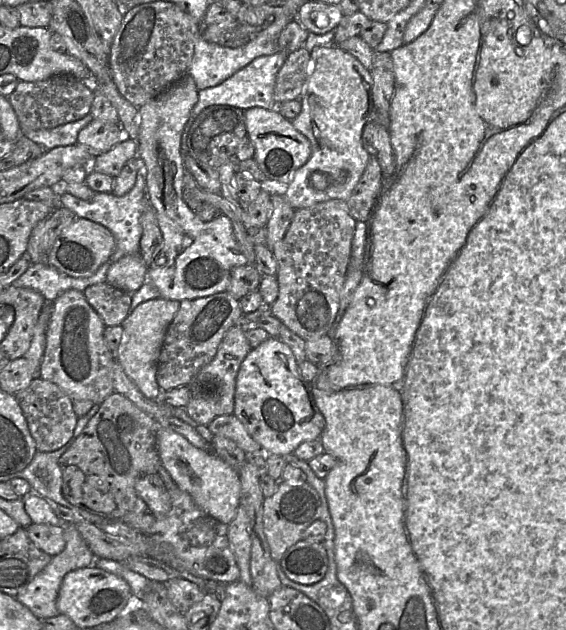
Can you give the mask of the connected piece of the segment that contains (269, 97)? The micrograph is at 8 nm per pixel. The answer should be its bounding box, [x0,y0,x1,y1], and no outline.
[183,52,286,132]

